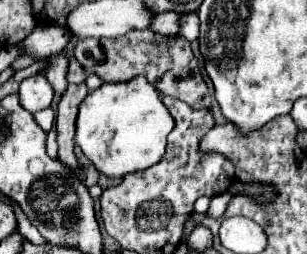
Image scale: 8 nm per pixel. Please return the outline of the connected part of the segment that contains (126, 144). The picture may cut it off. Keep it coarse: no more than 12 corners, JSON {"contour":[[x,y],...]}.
{"contour":[[138,75],[88,93],[76,143],[124,177],[164,157],[172,115]]}

